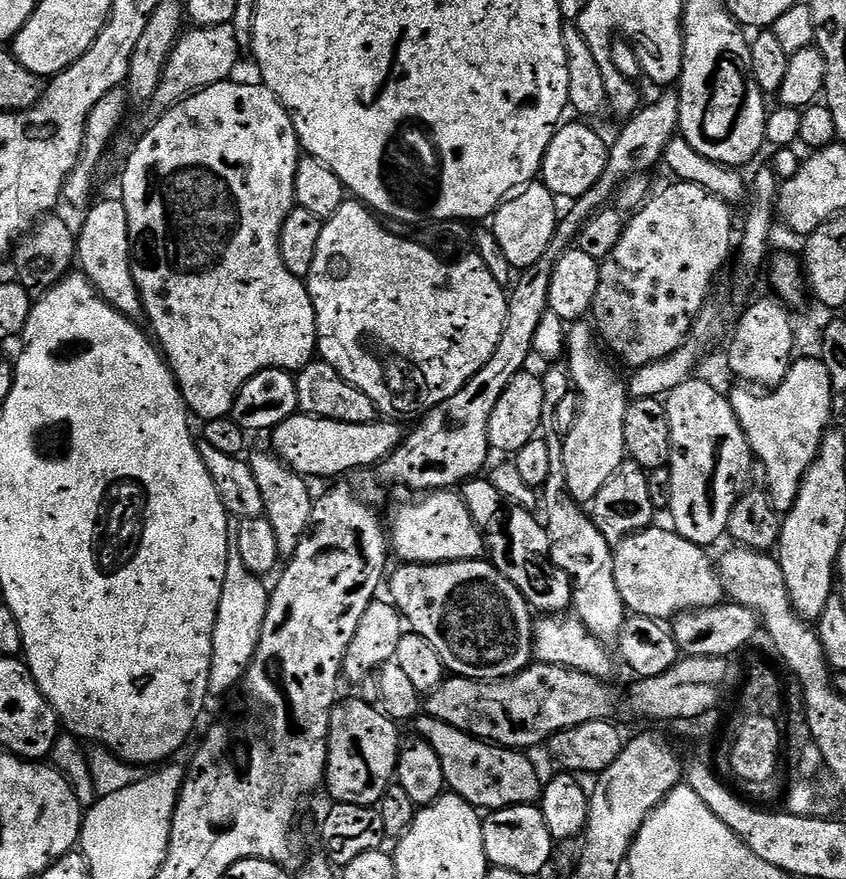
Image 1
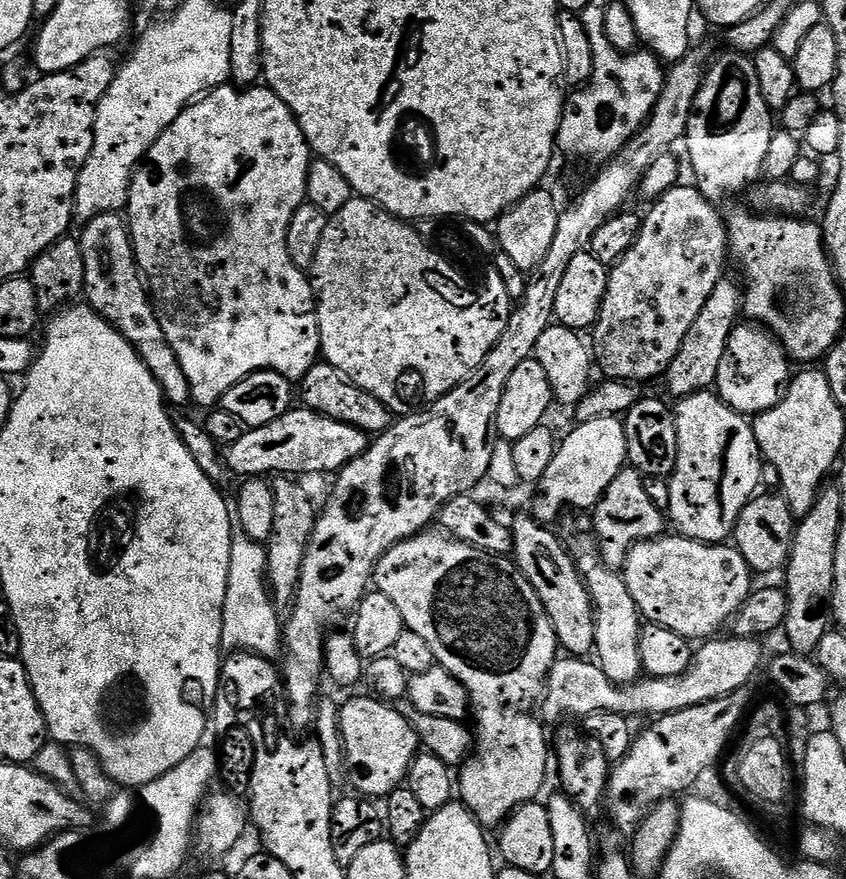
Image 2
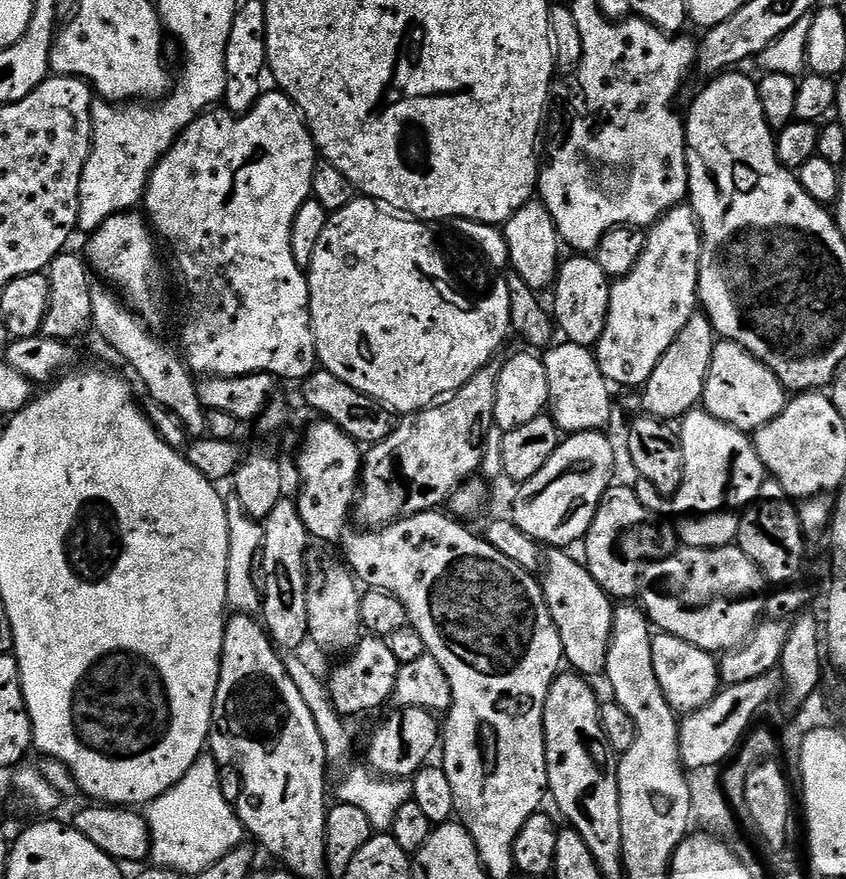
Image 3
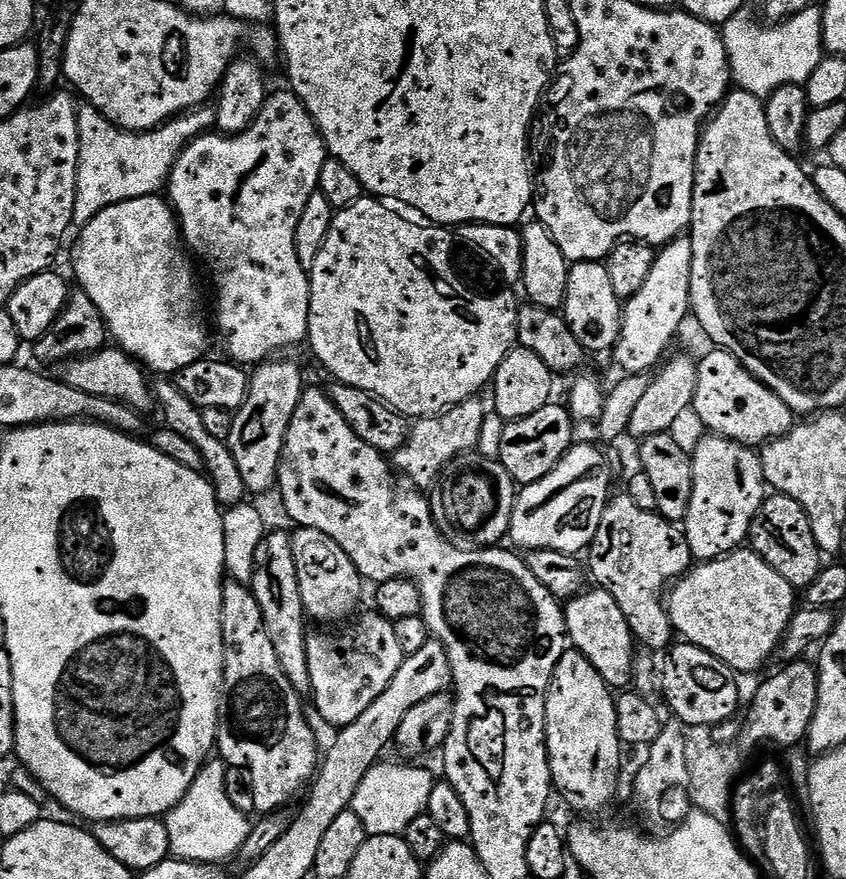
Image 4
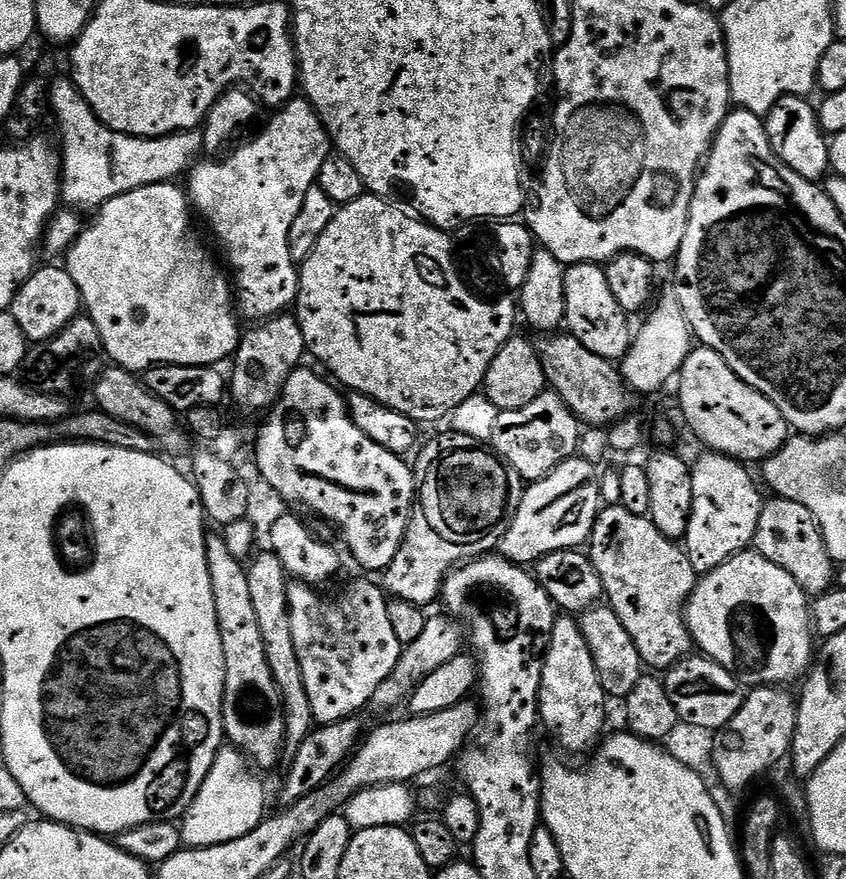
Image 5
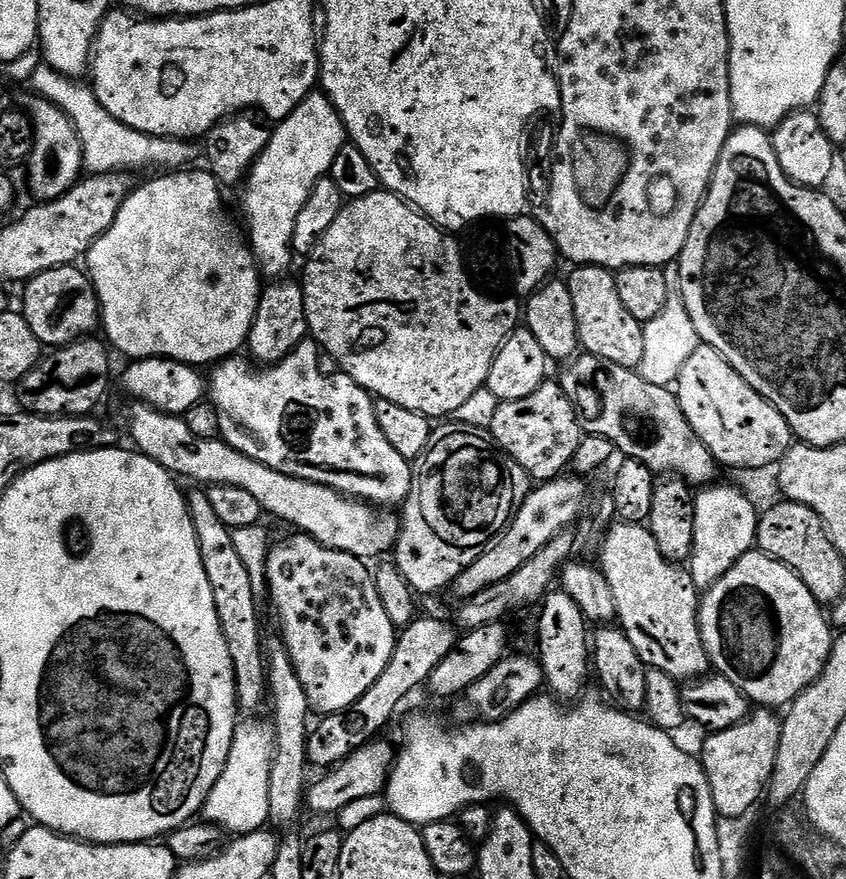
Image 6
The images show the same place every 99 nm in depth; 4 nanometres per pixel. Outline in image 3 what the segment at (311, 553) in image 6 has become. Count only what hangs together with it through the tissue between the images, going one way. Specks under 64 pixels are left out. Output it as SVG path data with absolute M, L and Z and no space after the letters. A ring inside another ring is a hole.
M365 635L351 653L345 664L340 664L332 672L332 677L327 677L326 683L329 694L337 711L344 718L360 716L363 712L372 712L384 703L393 699L396 679L399 677L401 662L394 654L391 643L387 639Z

